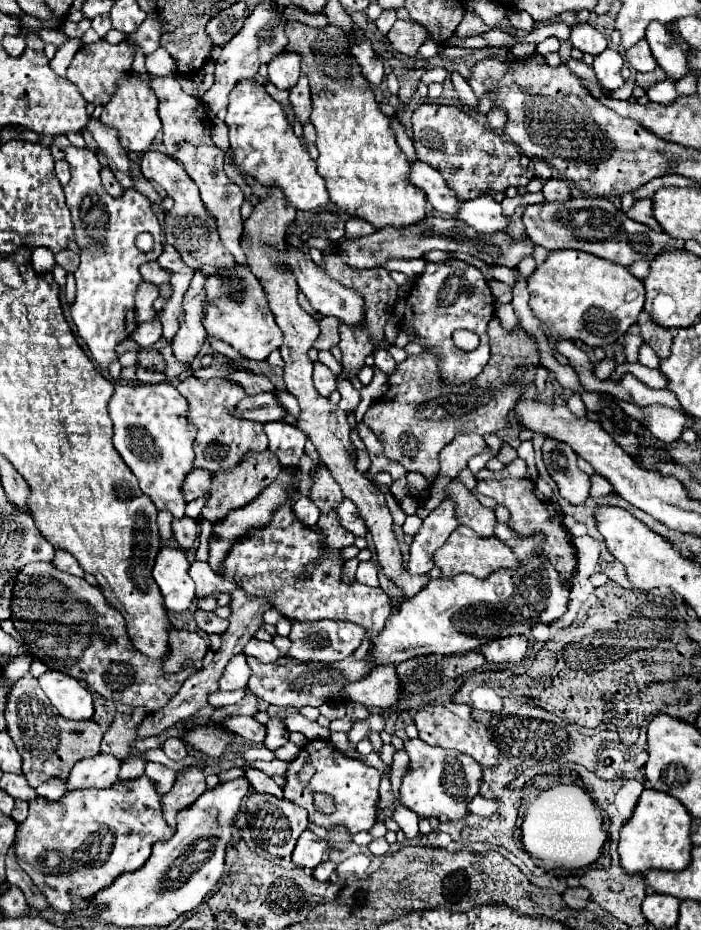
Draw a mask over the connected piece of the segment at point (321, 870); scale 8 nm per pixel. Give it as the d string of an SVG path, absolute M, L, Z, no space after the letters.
M323 862L323 864L319 864L319 868L315 868L313 870L313 878L317 878L319 882L327 882L329 878L331 878L331 874L335 872L335 864L333 862Z

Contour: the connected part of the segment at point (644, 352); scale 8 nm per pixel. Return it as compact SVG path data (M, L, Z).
M641 344L641 348L639 348L639 364L643 364L643 366L647 366L647 368L657 368L659 366L659 358L657 358L657 354L653 352L653 348L649 346L649 344Z

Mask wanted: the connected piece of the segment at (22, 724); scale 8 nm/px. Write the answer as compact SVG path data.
M25 674L21 680L15 682L9 702L7 702L7 732L13 738L19 754L23 756L23 774L31 788L37 788L39 784L47 782L49 778L67 780L71 768L83 760L99 754L101 746L101 728L93 722L69 722L51 708L51 702L47 700L45 692L39 688L37 678L31 674Z

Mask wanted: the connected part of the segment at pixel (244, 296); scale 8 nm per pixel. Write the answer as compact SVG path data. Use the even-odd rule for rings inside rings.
M253 274L251 280L239 280L233 276L209 276L205 282L205 292L207 316L203 324L207 328L207 334L219 336L249 360L267 360L267 356L279 348L283 332L279 332L279 326L275 324L275 318L267 306L265 292Z

